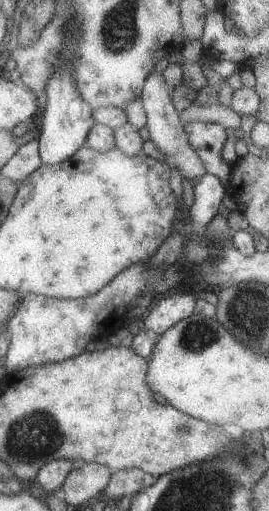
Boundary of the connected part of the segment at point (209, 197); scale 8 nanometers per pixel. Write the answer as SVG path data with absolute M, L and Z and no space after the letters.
M210 173L202 174L193 184L193 202L189 210L182 211L183 221L208 225L218 214L218 207L224 197L225 186Z

